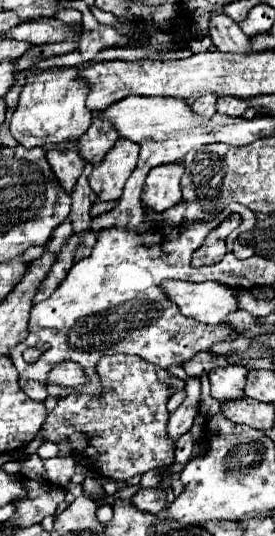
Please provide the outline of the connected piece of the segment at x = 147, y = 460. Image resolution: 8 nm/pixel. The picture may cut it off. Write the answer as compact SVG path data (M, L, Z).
M112 355L112 357L104 357L100 359L98 367L96 367L100 381L102 381L102 405L100 401L94 401L88 395L70 395L66 399L60 399L58 405L48 413L46 421L44 421L44 433L46 433L46 441L54 441L60 447L60 457L68 457L68 455L82 455L88 457L94 465L94 469L100 469L98 473L102 477L108 479L130 479L136 473L146 473L150 469L160 467L160 463L168 463L168 459L174 459L174 447L168 443L168 435L166 435L166 421L170 417L170 413L166 411L166 403L170 399L170 391L166 391L166 387L172 387L174 391L184 389L184 381L182 379L168 379L168 375L164 375L164 371L160 371L160 367L146 363L144 359L136 357L136 355Z

